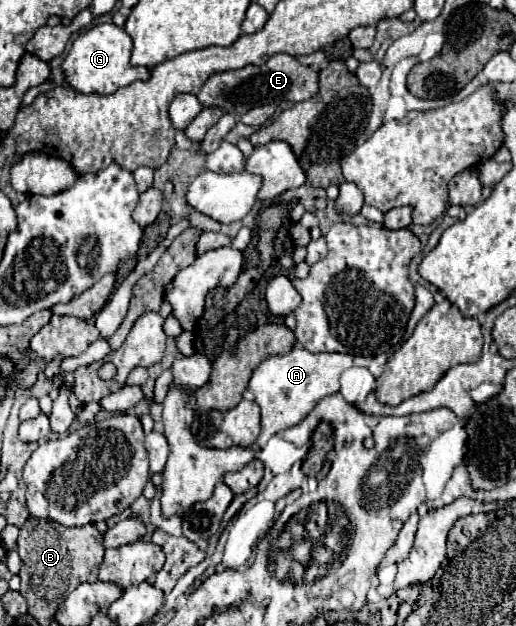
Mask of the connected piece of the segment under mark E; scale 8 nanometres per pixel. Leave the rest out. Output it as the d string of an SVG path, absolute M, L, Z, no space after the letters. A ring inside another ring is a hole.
M282 53L282 55L270 57L264 65L246 65L242 69L214 73L200 89L198 99L204 107L220 107L226 113L232 111L242 115L248 109L264 103L272 103L272 105L278 105L282 101L298 103L314 97L316 93L318 93L318 71L302 65L292 55Z

